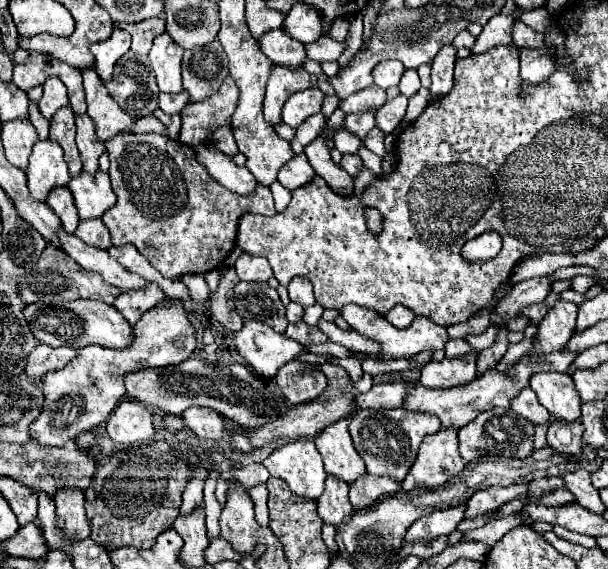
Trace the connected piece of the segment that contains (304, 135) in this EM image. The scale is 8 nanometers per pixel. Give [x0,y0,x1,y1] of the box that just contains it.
[290,113,326,153]

